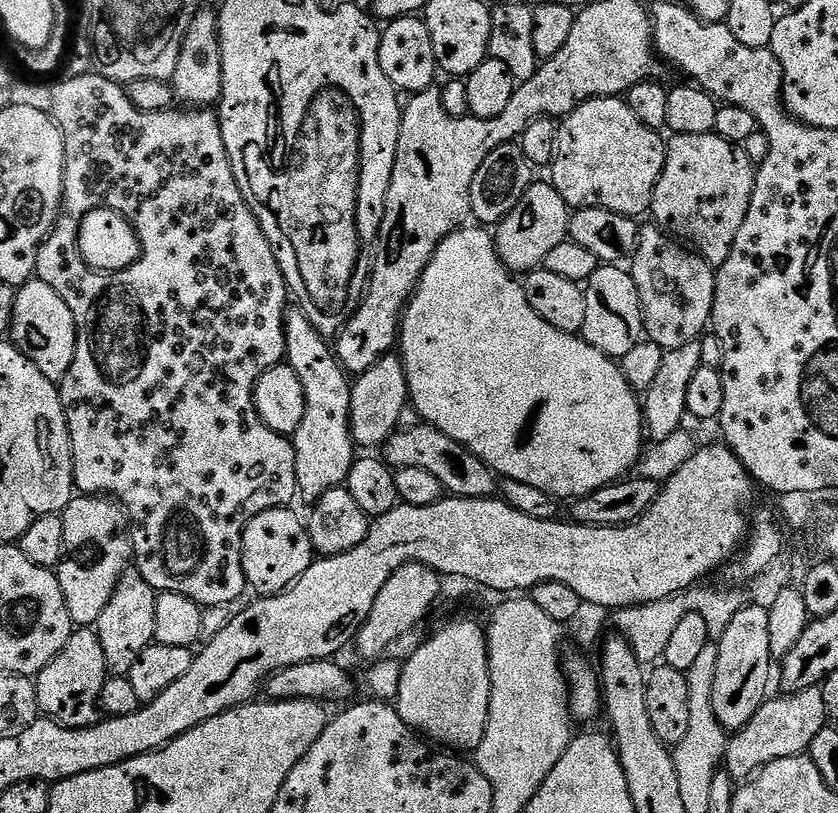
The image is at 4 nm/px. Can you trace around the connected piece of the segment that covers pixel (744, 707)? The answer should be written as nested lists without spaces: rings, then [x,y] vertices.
[[[749,603],[735,614],[718,641],[718,670],[714,674],[712,701],[718,722],[729,733],[737,732],[769,699],[768,683],[774,680],[774,661],[770,654],[770,614],[768,608]]]

